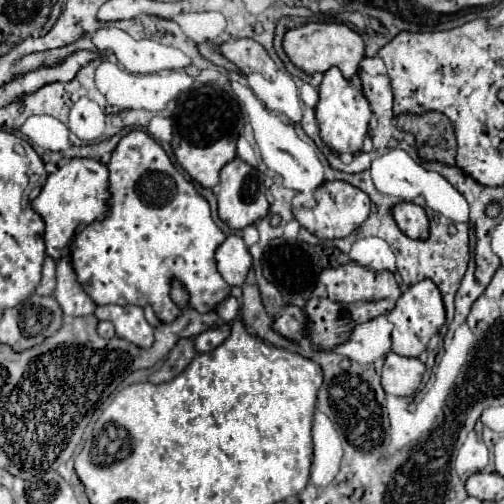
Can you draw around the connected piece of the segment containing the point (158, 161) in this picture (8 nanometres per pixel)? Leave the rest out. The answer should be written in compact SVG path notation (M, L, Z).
M131 130L115 146L109 168L109 212L103 220L85 226L73 240L71 266L83 292L91 296L97 306L105 304L151 304L157 318L165 324L173 322L179 308L169 298L169 280L177 278L189 292L189 304L197 312L211 312L231 294L231 286L217 270L215 250L223 244L225 234L211 218L205 198L201 198L189 176L177 168L165 150L143 130Z

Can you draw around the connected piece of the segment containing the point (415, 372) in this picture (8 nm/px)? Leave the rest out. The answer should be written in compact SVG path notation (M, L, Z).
M389 352L381 372L381 386L387 394L411 396L417 392L423 372L425 366L417 358L395 356L393 352Z

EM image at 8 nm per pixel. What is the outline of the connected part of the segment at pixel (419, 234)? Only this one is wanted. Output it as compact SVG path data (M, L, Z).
M403 202L403 204L395 206L393 216L395 216L395 222L399 224L401 232L407 234L409 238L425 240L429 236L429 220L427 220L427 214L421 206L411 204L411 202Z

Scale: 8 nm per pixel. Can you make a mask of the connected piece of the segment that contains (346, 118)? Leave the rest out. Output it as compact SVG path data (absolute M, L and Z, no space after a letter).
M331 68L323 74L323 82L319 86L319 104L315 108L315 116L319 122L319 134L323 142L335 154L357 154L363 148L363 140L369 132L371 108L361 90L357 90L337 68Z

